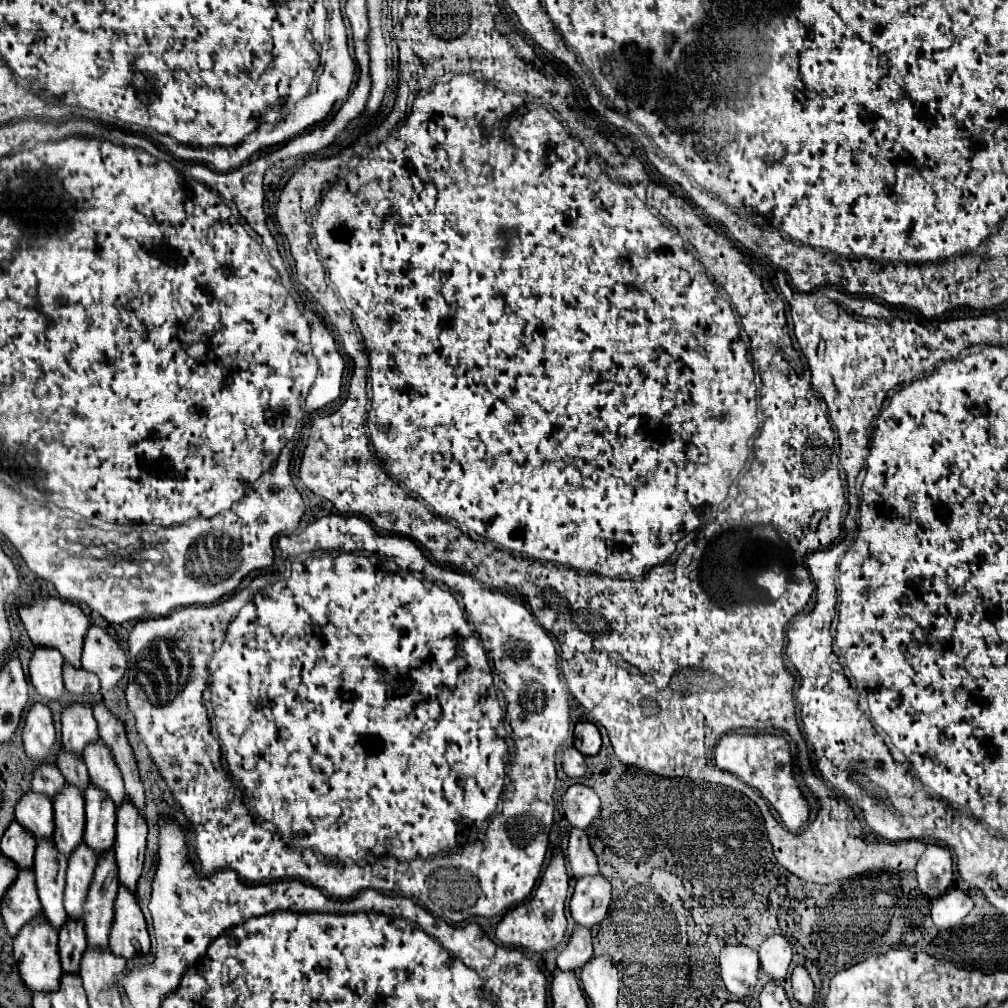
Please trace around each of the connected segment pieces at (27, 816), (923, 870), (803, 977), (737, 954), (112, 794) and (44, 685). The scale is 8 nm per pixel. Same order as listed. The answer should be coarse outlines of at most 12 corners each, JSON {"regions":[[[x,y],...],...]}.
{"regions":[[[26,793],[16,821],[36,839],[52,839],[52,799]],[[928,845],[916,865],[918,887],[938,899],[952,885],[952,855]],[[804,967],[792,971],[794,999],[814,1005],[814,983]],[[724,947],[720,975],[736,999],[754,993],[758,953]],[[98,741],[84,753],[90,783],[116,809],[126,791],[110,749]],[[36,649],[30,681],[44,701],[64,693],[64,659],[54,649]]]}

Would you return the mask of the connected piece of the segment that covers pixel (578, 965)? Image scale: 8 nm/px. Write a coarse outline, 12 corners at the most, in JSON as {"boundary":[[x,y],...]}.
{"boundary":[[576,925],[558,955],[560,971],[578,971],[592,959],[590,929]]}

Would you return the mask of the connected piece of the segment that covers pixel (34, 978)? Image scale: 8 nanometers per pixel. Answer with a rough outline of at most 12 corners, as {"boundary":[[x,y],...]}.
{"boundary":[[40,915],[14,939],[30,993],[60,989],[58,933]]}

